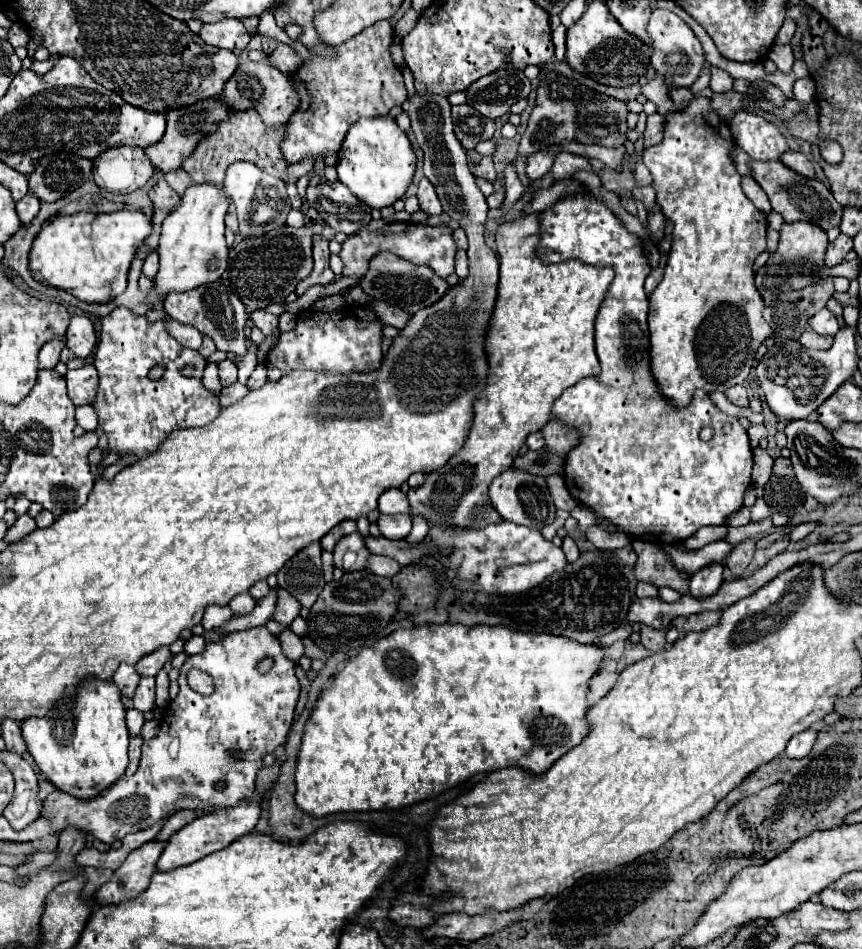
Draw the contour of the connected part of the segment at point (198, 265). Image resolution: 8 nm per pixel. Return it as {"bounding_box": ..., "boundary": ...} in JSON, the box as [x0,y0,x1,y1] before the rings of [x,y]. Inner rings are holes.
{"bounding_box":[155,182,231,294],"boundary":[[[213,182],[191,184],[181,204],[163,220],[159,242],[159,272],[155,278],[157,294],[185,292],[199,284],[215,282],[227,270],[227,246],[225,246],[225,214],[231,198],[223,186]]]}

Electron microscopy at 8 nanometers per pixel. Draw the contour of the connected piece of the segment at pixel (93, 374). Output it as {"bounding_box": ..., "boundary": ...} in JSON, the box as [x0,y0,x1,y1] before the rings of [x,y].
{"bounding_box":[65,364,97,406],"boundary":[[[85,364],[77,370],[67,370],[65,374],[69,398],[75,406],[91,404],[93,394],[97,394],[97,370],[93,364]]]}

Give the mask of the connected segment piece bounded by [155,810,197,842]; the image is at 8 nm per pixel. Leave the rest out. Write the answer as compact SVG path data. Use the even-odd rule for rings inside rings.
M179 810L179 812L175 812L173 816L167 818L165 826L163 826L161 832L155 836L155 840L161 840L161 842L169 840L177 830L181 830L183 826L187 826L187 824L193 822L195 818L197 818L197 814L195 814L193 810Z

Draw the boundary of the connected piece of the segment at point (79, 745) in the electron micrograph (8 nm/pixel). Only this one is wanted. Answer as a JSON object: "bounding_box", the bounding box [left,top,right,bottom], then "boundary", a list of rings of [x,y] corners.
{"bounding_box":[21,678,129,800],"boundary":[[[85,678],[77,686],[77,694],[61,698],[49,716],[27,718],[21,722],[23,740],[31,752],[37,768],[61,792],[89,800],[99,796],[127,768],[129,730],[125,724],[125,708],[121,704],[121,690],[113,680]]]}

